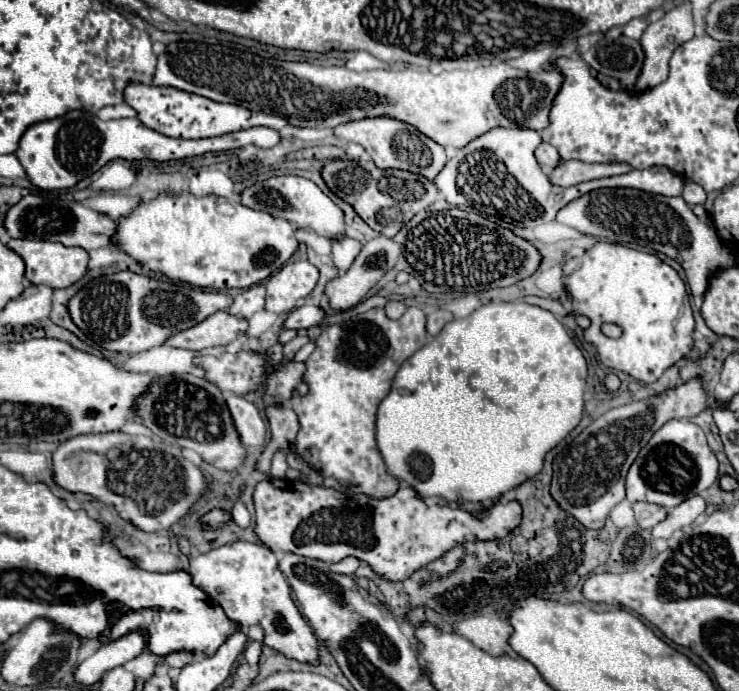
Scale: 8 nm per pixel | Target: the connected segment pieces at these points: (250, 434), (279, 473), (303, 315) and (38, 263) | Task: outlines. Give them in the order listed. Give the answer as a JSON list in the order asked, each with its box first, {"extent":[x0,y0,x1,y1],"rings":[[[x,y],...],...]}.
[{"extent":[226,395,266,447],"rings":[[[240,395],[226,397],[226,403],[230,407],[230,413],[236,421],[236,429],[240,433],[244,445],[246,447],[262,445],[266,441],[266,423],[262,421],[256,405],[246,401]]]},{"extent":[272,451,288,477],"rings":[[[278,451],[272,459],[272,477],[284,477],[288,465],[286,465],[286,453],[284,451]]]},{"extent":[284,305,326,329],"rings":[[[302,305],[302,307],[298,307],[298,309],[294,309],[290,313],[284,327],[286,329],[314,327],[314,325],[320,325],[324,321],[324,317],[326,317],[326,313],[324,313],[322,307],[318,307],[318,305]]]},{"extent":[10,239,88,289],"rings":[[[10,239],[10,249],[14,249],[26,263],[26,279],[34,285],[48,285],[52,289],[66,289],[80,281],[88,271],[88,251],[80,247],[64,247],[58,241],[30,241],[30,239]]]}]

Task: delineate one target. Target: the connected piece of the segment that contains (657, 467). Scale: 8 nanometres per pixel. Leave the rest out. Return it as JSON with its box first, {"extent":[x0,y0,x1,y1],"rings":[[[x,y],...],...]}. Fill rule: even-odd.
{"extent":[626,423,718,509],"rings":[[[666,423],[640,449],[626,475],[626,499],[646,501],[672,509],[692,495],[704,493],[718,481],[718,461],[706,443],[704,431],[694,423]]]}

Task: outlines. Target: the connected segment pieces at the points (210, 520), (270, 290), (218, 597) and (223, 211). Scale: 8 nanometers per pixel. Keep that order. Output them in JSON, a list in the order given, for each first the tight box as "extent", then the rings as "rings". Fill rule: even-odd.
[{"extent":[202,509,230,529],"rings":[[[212,509],[212,511],[202,519],[202,523],[204,523],[208,529],[212,529],[212,527],[218,527],[218,525],[222,525],[222,523],[228,523],[228,519],[230,519],[230,515],[224,513],[222,509]]]},{"extent":[266,261,318,313],"rings":[[[288,261],[276,275],[266,281],[266,311],[288,313],[306,295],[312,293],[318,281],[318,269],[306,261]]]},{"extent":[188,541,318,665],"rings":[[[248,541],[228,543],[192,557],[188,573],[192,573],[194,585],[204,589],[214,601],[218,601],[224,607],[226,615],[240,627],[262,625],[266,631],[264,645],[290,659],[314,665],[318,663],[318,641],[292,603],[286,577],[278,569],[276,555],[268,547]]]},{"extent":[112,193,298,289],"rings":[[[160,193],[156,199],[148,203],[140,201],[138,207],[128,217],[122,217],[118,221],[116,231],[112,235],[112,245],[130,255],[132,259],[136,259],[140,265],[146,265],[150,271],[160,271],[170,279],[184,281],[202,289],[224,289],[224,287],[246,289],[276,273],[298,249],[294,227],[288,221],[272,217],[270,213],[264,211],[244,207],[238,201],[228,201],[216,195],[194,197],[192,193],[180,195]]]}]

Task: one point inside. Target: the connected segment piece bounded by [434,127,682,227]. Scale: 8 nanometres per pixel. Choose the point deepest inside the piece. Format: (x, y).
(505, 183)

